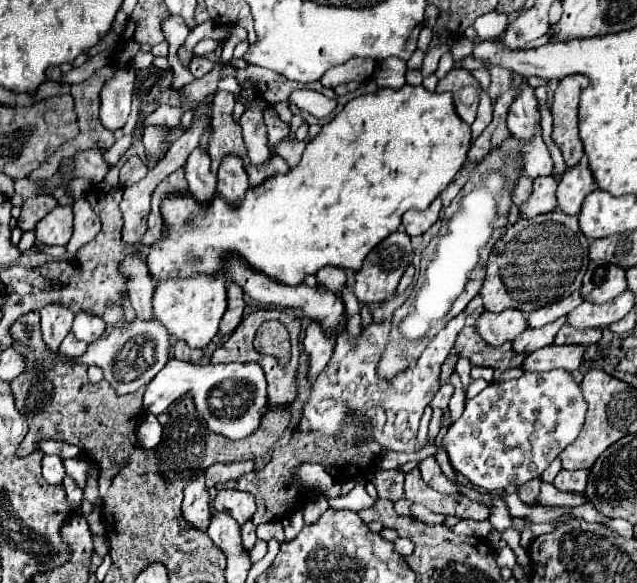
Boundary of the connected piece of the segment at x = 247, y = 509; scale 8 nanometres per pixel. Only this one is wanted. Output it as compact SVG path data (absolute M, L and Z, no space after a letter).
M222 489L216 493L212 501L212 513L220 513L220 511L230 513L242 525L252 519L256 511L256 503L250 493L242 493L236 489Z

